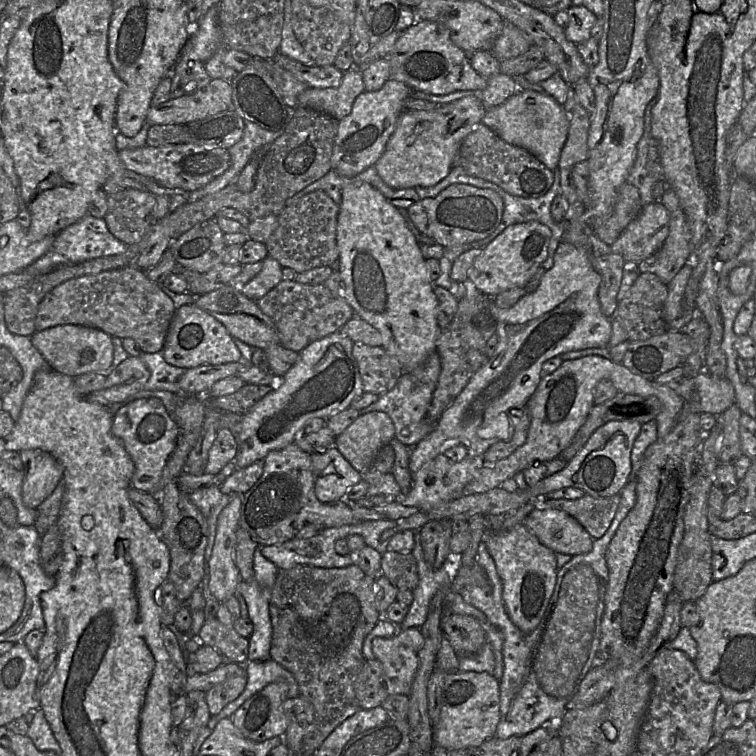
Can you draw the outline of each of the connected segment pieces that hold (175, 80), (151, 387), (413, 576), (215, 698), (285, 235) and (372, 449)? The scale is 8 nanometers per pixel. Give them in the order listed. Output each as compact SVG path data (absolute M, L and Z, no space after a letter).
M185 55L179 56L172 71L171 98L192 94L205 87L211 77L203 62L190 60Z
M162 351L156 353L142 353L139 356L150 371L150 377L144 386L149 391L170 391L176 395L183 395L178 385L178 379L187 369L169 365Z
M385 551L382 554L381 574L398 590L413 591L419 582L417 564L411 553Z
M245 665L238 666L238 671L223 682L213 686L205 693L209 713L217 715L230 702L243 692L247 683Z
M323 190L312 191L279 214L278 227L266 242L268 255L282 267L291 268L297 273L313 268L329 266L339 261L337 246L337 224L339 205Z
M384 412L360 415L336 437L335 447L362 475L371 467L380 450L395 438L395 426Z

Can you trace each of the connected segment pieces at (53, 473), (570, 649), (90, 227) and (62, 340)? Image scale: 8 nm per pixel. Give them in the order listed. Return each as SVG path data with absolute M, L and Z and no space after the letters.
M23 450L19 454L24 465L22 501L26 507L37 509L63 480L63 467L42 450Z
M636 480L629 481L620 496L620 505L609 529L602 538L593 541L592 550L587 554L573 556L558 569L554 593L543 619L530 633L523 633L510 620L495 562L483 542L478 546L475 562L487 574L493 588L492 594L488 595L488 601L479 601L470 599L469 592L464 591L463 599L482 611L504 637L504 671L499 680L500 721L495 737L505 740L512 736L523 737L540 727L555 728L567 710L567 704L578 692L580 683L594 667L600 646L604 598L609 581L606 551L620 524L636 503Z
M87 214L78 222L58 233L50 251L20 273L28 273L37 277L65 265L123 254L127 248L128 246L125 243L111 233L104 218Z
M60 325L36 331L31 336L31 341L51 369L74 379L90 372L109 373L112 370L114 358L112 336L100 329L80 325Z

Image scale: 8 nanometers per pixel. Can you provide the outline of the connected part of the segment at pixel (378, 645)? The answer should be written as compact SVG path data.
M420 628L398 629L390 638L377 637L372 650L383 667L383 681L389 695L409 695L419 665L424 637Z

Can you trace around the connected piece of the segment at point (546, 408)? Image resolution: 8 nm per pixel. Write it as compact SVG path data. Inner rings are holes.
M598 355L565 360L557 370L541 378L527 403L530 426L526 442L509 457L493 465L483 465L457 495L469 496L488 492L513 478L516 473L523 472L533 463L547 463L558 458L585 423L590 409L594 406L595 387L602 379L612 381L619 392L659 399L661 411L656 418L658 439L664 438L672 431L684 409L684 399L676 393L674 385L658 384L654 380L646 379L622 363Z

